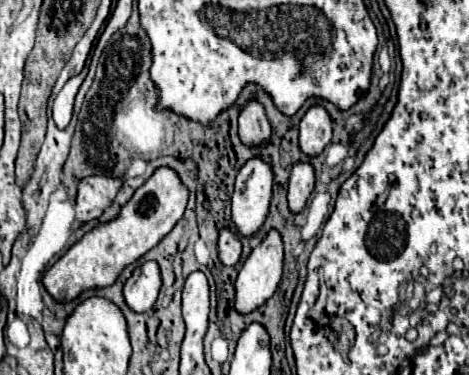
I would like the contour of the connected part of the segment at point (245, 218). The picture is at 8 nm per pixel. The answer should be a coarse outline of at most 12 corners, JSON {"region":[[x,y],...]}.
{"region":[[261,158],[237,174],[231,216],[253,236],[269,214],[273,170]]}

